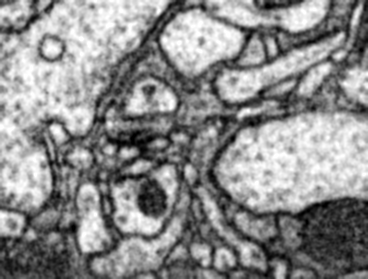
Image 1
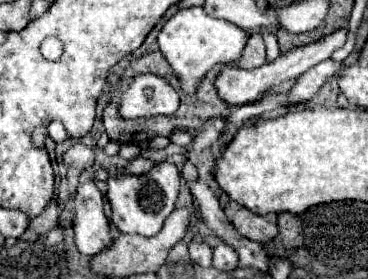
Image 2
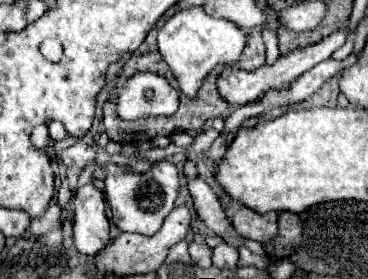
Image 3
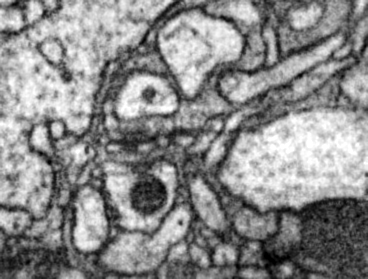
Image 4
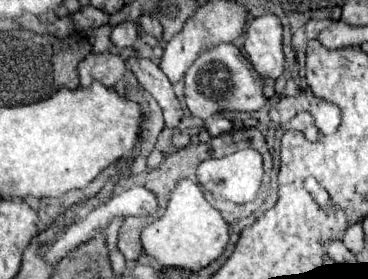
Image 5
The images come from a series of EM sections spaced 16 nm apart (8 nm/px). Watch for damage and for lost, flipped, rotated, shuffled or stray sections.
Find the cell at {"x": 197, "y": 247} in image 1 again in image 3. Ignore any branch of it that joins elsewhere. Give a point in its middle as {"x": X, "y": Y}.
{"x": 201, "y": 254}

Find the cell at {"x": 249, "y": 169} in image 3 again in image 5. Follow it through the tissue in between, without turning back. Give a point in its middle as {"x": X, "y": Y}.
{"x": 43, "y": 149}

